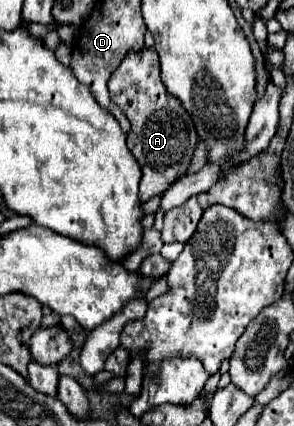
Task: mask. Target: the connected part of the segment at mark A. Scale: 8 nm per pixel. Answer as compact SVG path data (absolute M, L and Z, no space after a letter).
M144 48L140 52L130 52L122 60L120 68L110 76L108 90L110 98L122 108L132 124L128 132L128 148L144 172L140 182L140 200L146 202L188 172L188 164L198 142L194 122L180 100L162 84L156 50Z

